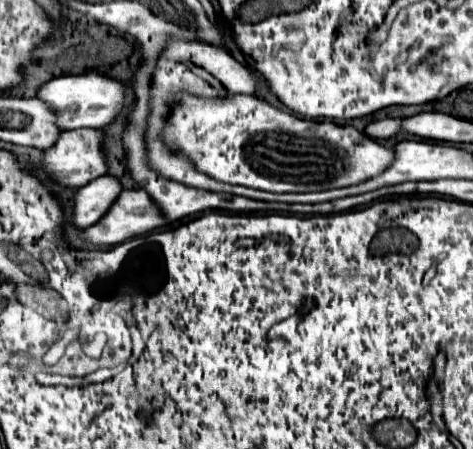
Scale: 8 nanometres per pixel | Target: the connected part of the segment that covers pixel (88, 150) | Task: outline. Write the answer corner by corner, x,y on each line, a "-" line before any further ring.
73,129
63,131
55,145
43,151
43,173
57,181
61,187
83,187
85,183
101,177
107,173
105,157
101,151
103,133
99,129

